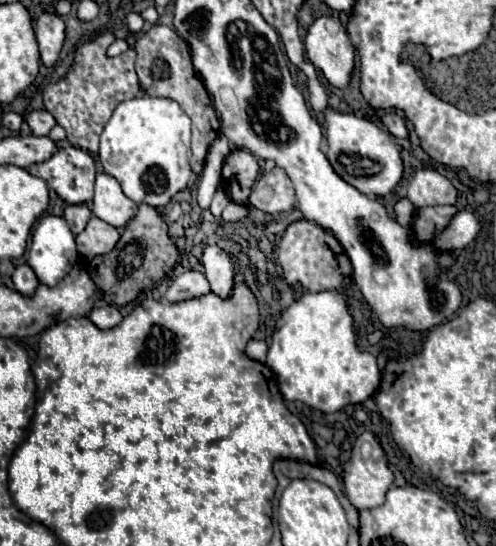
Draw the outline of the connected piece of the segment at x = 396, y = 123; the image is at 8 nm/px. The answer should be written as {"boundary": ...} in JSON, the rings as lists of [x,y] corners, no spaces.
{"boundary":[[[386,114],[382,118],[384,126],[390,130],[390,134],[394,134],[396,138],[408,138],[408,128],[406,128],[406,122],[398,116],[398,114]]]}

